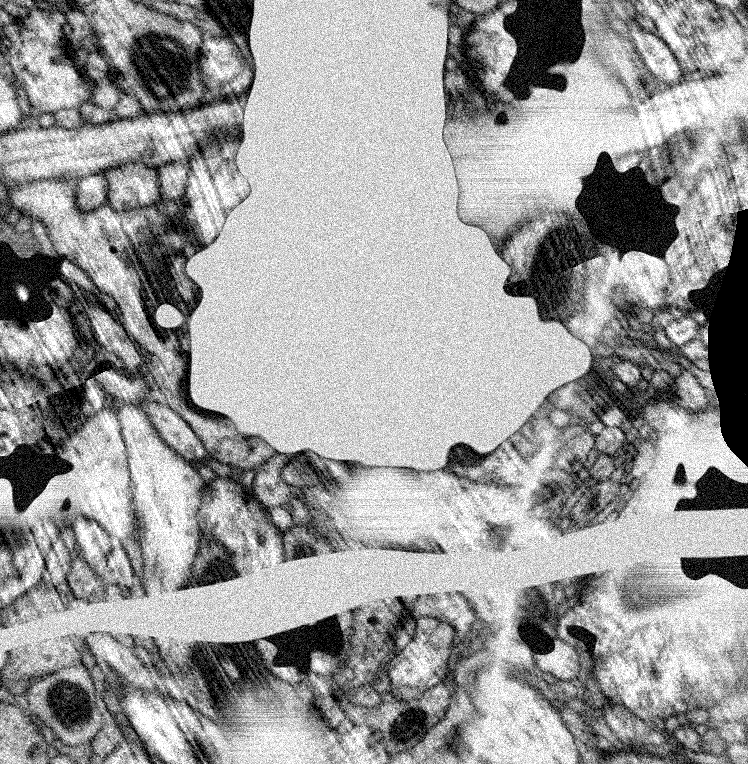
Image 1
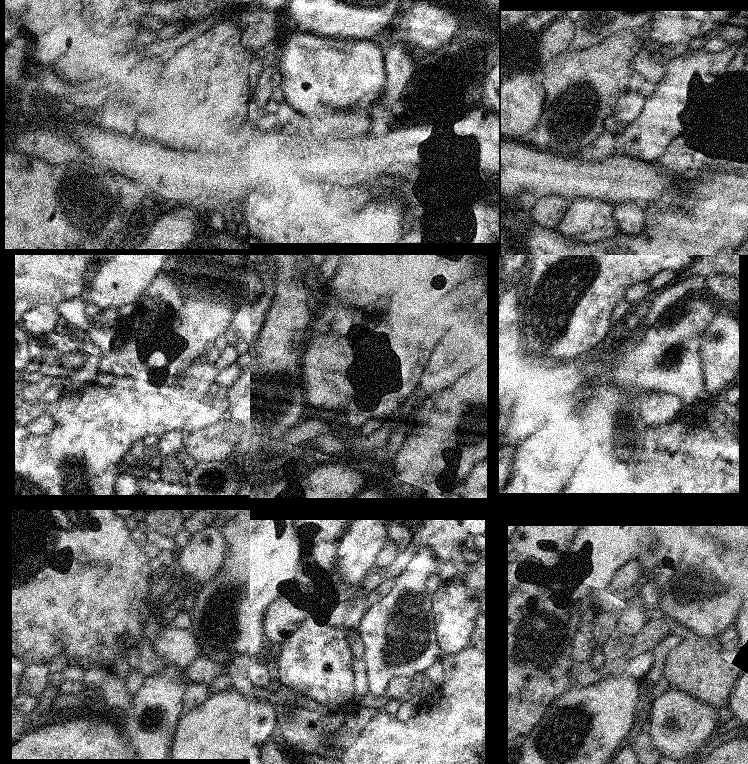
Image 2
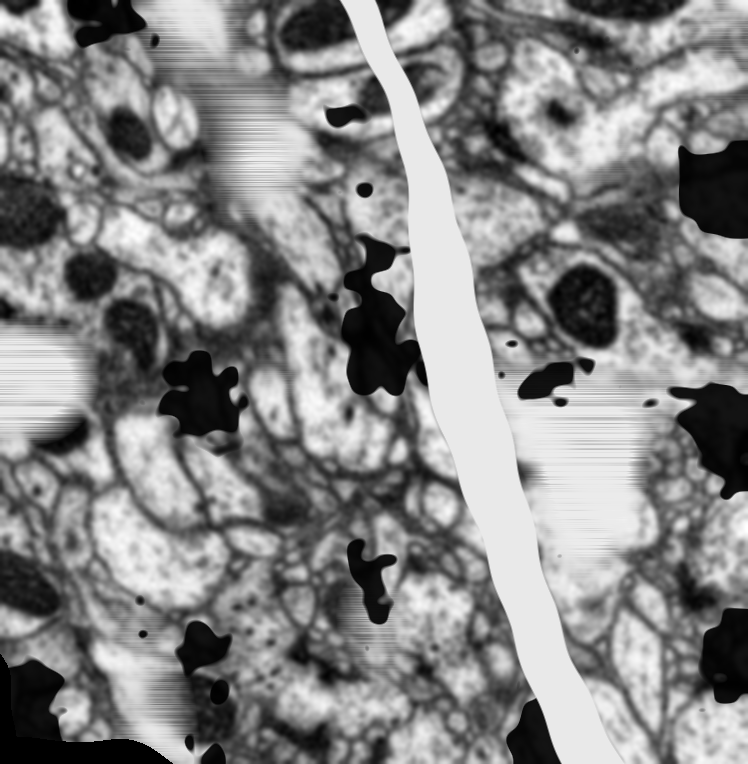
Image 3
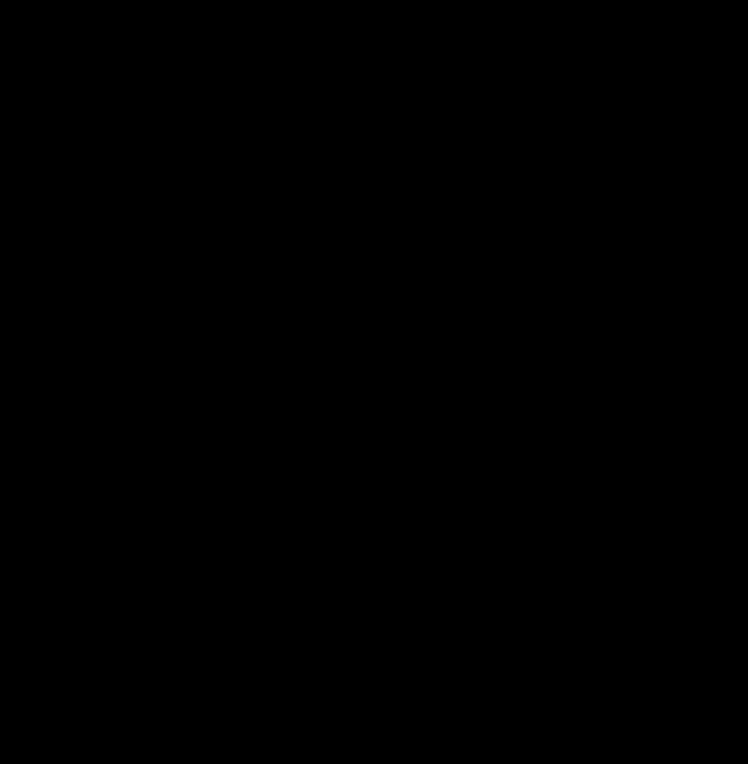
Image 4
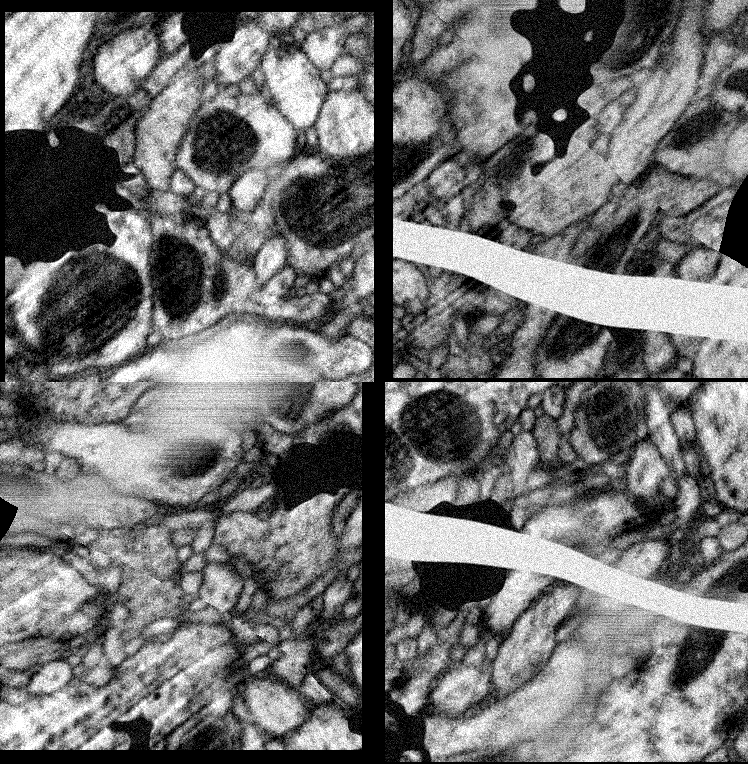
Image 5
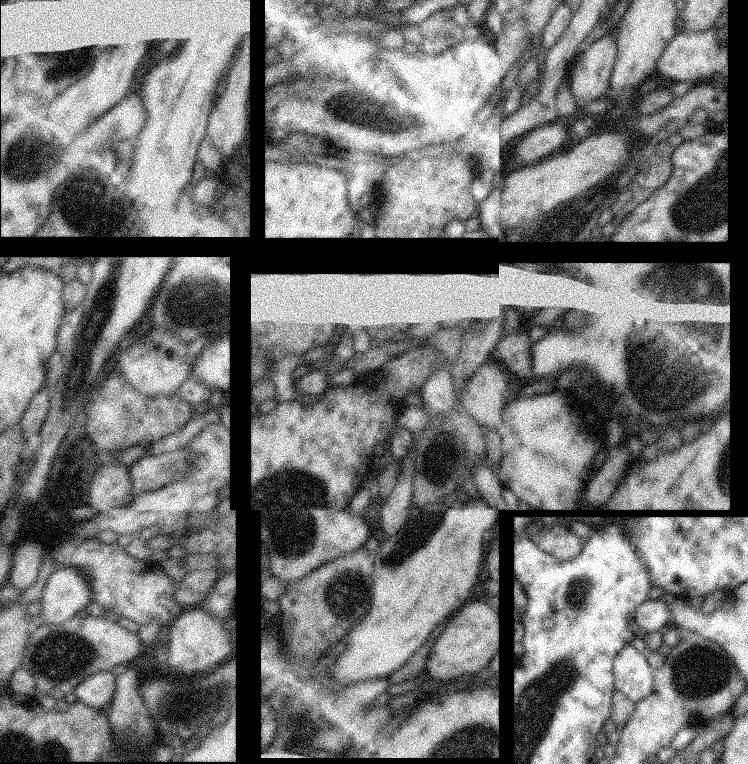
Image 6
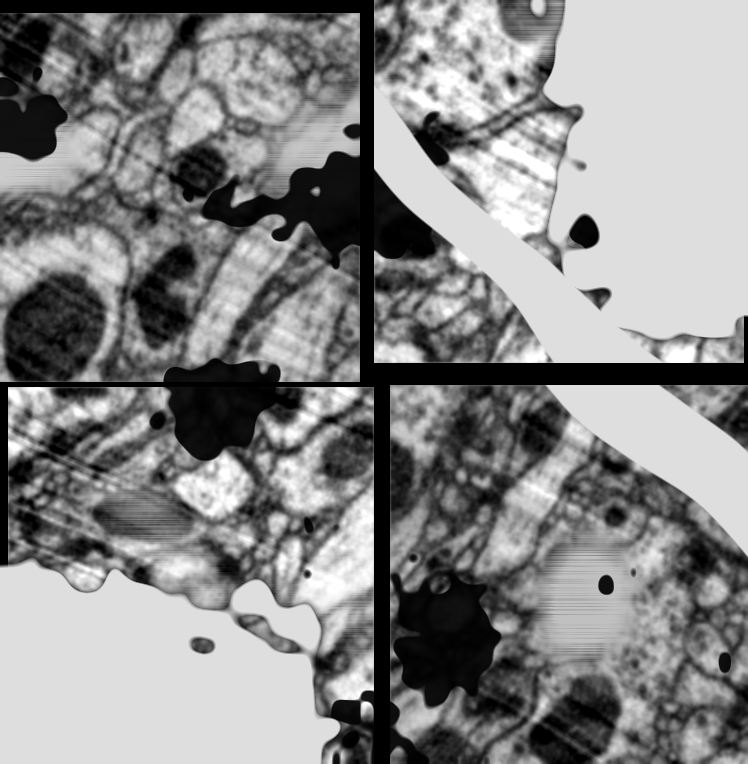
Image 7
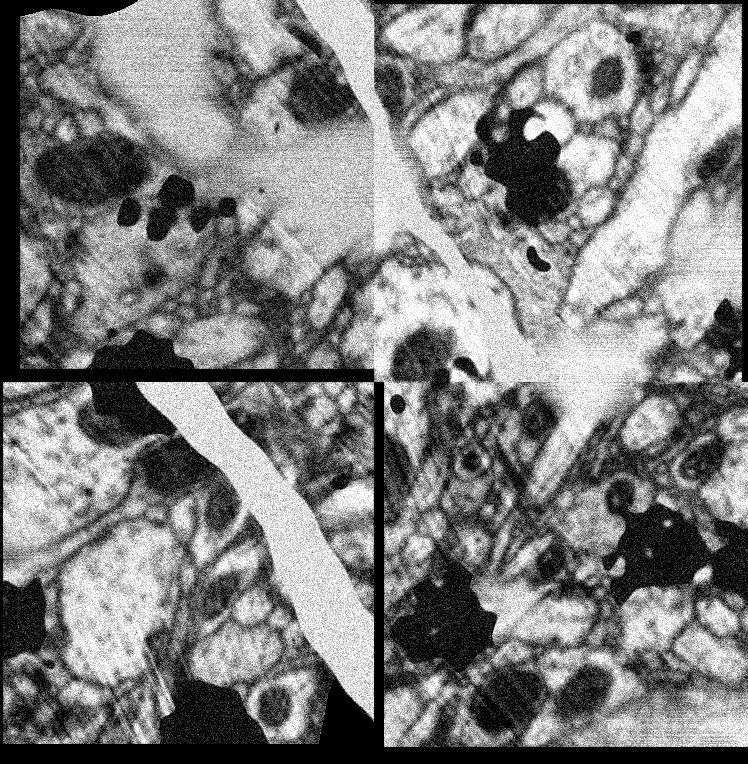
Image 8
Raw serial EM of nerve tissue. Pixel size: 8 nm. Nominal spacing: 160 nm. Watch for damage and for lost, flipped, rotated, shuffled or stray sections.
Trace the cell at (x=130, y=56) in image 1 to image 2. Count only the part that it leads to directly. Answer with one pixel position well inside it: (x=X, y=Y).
(x=581, y=87)

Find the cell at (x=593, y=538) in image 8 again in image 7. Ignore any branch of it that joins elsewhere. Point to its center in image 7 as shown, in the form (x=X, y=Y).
(x=613, y=521)

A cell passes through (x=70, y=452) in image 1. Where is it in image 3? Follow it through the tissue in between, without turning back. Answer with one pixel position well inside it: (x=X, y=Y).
(x=175, y=571)

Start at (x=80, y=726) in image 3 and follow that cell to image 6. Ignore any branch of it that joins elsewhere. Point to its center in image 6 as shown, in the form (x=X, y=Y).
(x=151, y=473)

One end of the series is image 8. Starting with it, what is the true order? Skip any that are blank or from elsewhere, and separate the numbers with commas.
8, 7, 6, 5, 3, 2, 1

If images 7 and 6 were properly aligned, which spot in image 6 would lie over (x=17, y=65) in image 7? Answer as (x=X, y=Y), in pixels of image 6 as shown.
(x=393, y=570)

